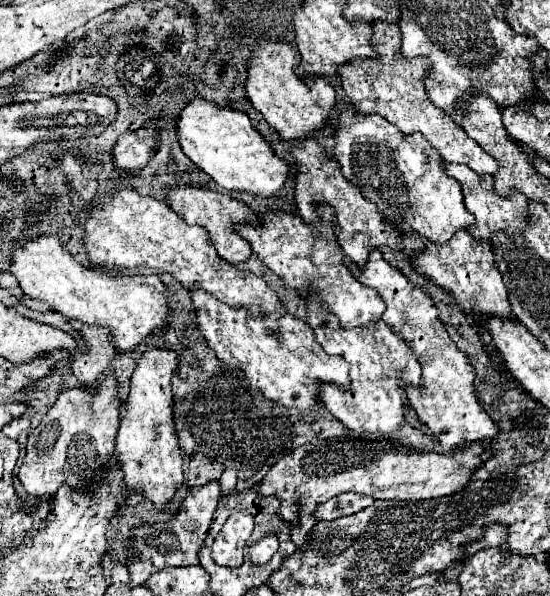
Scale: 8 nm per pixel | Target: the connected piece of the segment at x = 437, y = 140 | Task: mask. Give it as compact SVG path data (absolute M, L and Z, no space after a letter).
M377 21L373 27L373 53L377 57L365 57L365 61L351 61L349 65L341 67L341 87L351 99L353 107L359 113L377 113L385 117L391 125L395 125L403 135L423 133L423 137L437 149L445 163L465 163L475 173L495 173L497 161L485 153L477 141L465 135L459 125L453 125L441 109L437 109L425 91L423 77L429 71L427 59L407 59L401 55L401 31L399 25L385 25L385 21Z

